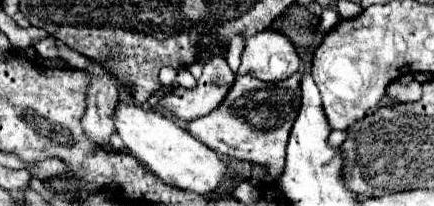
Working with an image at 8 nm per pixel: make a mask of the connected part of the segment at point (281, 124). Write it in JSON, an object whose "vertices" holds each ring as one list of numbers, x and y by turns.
{"vertices":[[298,75,276,83,264,83,254,77,236,77,228,95,204,117,192,119,186,129,192,137,206,143,216,153,224,153,234,159,266,165,272,177,280,177,284,165,284,149,298,111]]}

